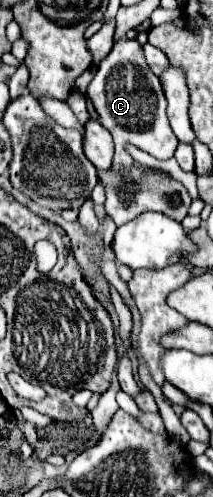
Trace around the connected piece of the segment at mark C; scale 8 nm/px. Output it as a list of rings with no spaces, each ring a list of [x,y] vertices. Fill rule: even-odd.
[[[121,38],[107,58],[99,62],[97,74],[93,82],[89,84],[89,90],[85,94],[87,106],[93,104],[97,112],[97,122],[107,128],[113,136],[115,142],[115,158],[113,158],[113,168],[119,170],[121,166],[133,166],[133,158],[127,154],[123,148],[125,142],[135,144],[137,148],[149,152],[151,156],[159,160],[167,160],[175,154],[177,148],[177,138],[169,126],[165,108],[167,100],[163,96],[163,88],[159,78],[151,72],[147,66],[147,60],[143,58],[143,48],[137,40]]]

